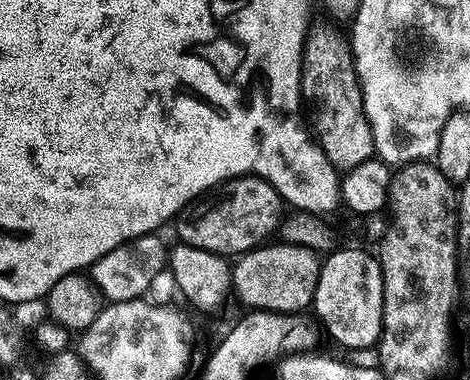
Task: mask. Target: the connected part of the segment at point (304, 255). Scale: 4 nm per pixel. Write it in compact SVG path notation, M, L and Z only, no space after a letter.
M264 243L242 254L233 265L233 291L252 310L268 309L274 313L303 313L312 308L321 257L314 249L300 245Z

